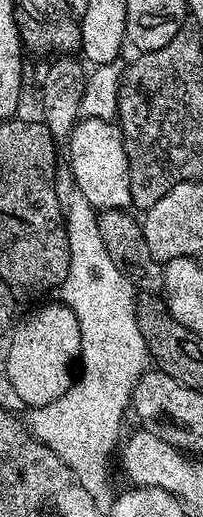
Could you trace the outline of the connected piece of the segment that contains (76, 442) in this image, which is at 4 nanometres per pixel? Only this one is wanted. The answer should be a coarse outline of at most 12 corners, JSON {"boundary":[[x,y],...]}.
{"boundary":[[64,210],[80,371],[28,427],[101,494],[148,353],[98,212]]}

